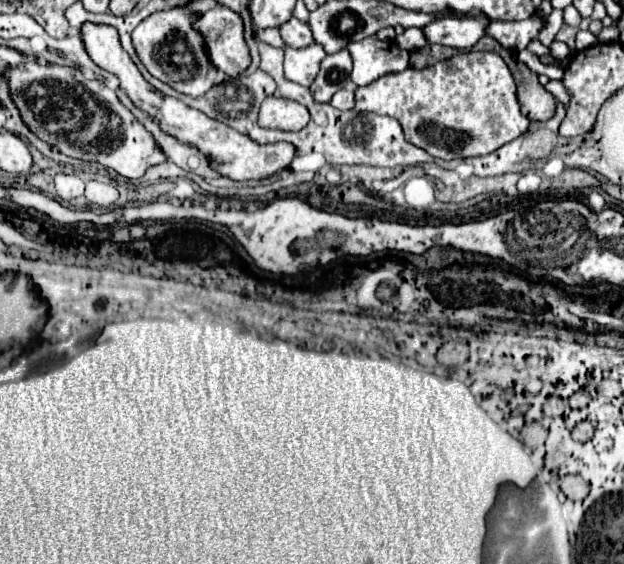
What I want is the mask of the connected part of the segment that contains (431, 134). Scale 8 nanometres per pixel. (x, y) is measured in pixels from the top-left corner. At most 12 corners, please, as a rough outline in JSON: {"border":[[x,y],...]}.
{"border":[[466,52],[356,88],[442,160],[526,134],[496,52]]}

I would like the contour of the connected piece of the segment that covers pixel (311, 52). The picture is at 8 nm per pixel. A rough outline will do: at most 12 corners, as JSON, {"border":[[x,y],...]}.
{"border":[[322,46],[286,48],[284,76],[310,86],[326,56]]}

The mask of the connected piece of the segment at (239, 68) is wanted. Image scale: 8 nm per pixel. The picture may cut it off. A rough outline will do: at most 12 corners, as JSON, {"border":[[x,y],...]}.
{"border":[[214,6],[198,18],[208,56],[230,76],[252,58],[240,14]]}

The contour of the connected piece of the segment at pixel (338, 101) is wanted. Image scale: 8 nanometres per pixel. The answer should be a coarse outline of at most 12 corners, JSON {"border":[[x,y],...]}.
{"border":[[354,90],[336,92],[330,104],[338,110],[354,108]]}

